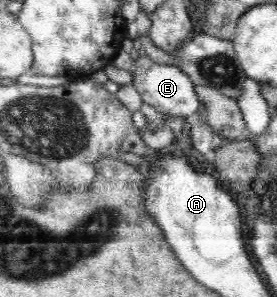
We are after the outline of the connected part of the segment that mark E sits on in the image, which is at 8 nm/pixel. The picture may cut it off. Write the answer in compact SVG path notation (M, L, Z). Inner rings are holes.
M122 50L117 53L112 64L117 66L117 68L129 71L133 75L132 85L142 96L143 102L154 106L157 111L163 113L166 117L182 116L192 119L198 112L201 101L195 94L194 86L196 84L177 66L155 63L142 52L133 61L129 54Z

